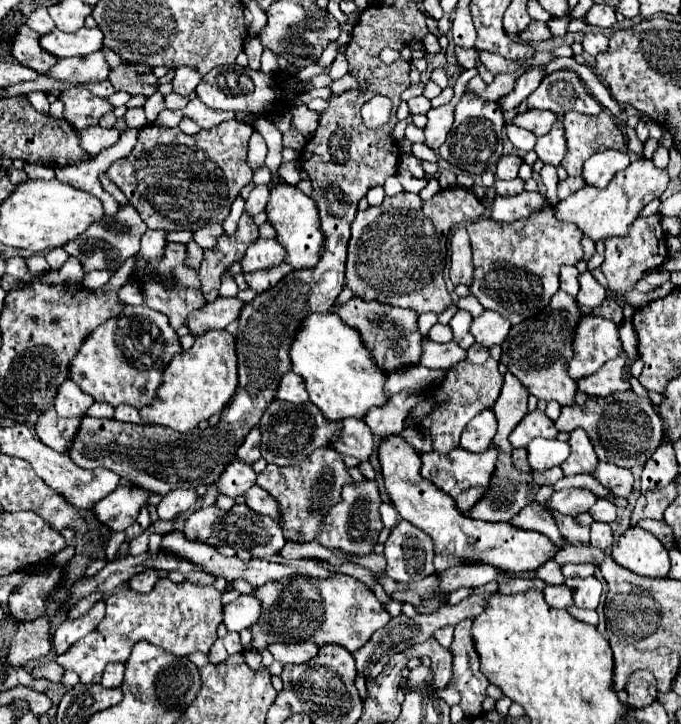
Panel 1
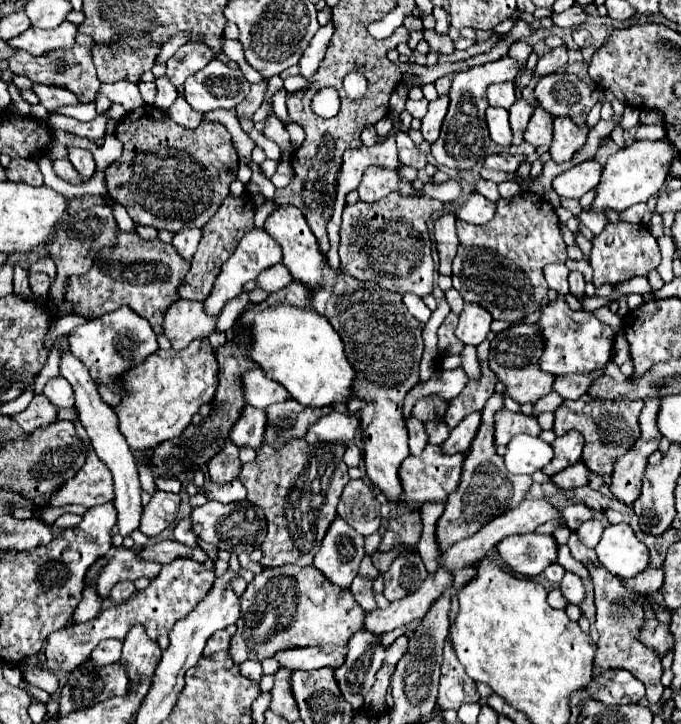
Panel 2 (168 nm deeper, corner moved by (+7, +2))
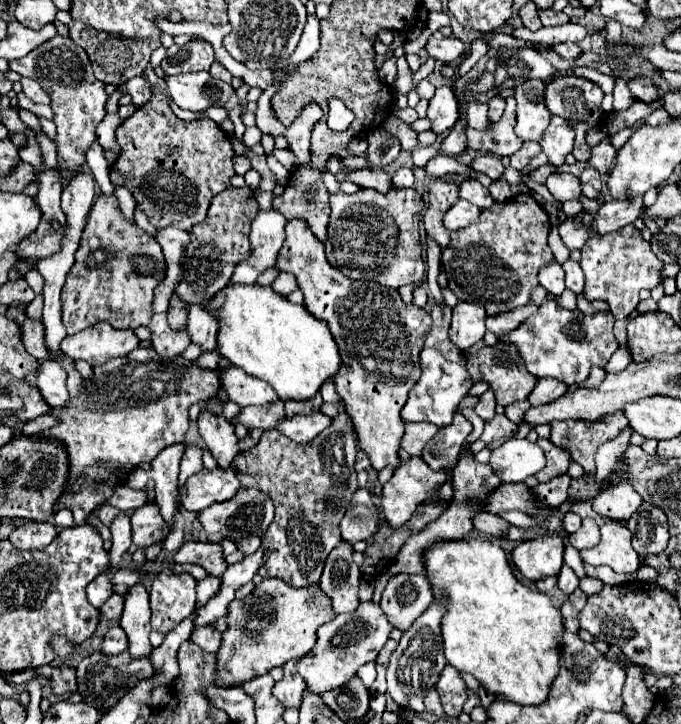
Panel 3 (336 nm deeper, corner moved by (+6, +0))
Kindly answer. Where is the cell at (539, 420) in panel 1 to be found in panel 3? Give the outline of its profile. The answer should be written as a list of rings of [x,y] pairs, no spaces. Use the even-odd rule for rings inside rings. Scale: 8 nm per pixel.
[[[496,415],[494,419],[486,421],[484,425],[484,433],[482,433],[482,441],[484,443],[494,443],[494,441],[504,441],[504,439],[510,439],[518,433],[518,425],[512,423],[506,415]]]

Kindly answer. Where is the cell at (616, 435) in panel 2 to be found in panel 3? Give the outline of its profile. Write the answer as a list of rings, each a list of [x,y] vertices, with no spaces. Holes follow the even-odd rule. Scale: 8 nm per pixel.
[[[612,413],[600,421],[552,421],[550,441],[570,451],[572,461],[580,463],[586,473],[596,473],[594,455],[602,443],[614,441],[628,427],[624,413]]]

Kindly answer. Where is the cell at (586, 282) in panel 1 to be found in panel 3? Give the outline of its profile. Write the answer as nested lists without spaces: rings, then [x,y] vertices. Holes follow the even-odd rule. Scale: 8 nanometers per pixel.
[[[568,259],[562,267],[566,271],[566,289],[570,289],[574,293],[580,293],[584,289],[584,273],[582,273],[580,265],[576,261]]]

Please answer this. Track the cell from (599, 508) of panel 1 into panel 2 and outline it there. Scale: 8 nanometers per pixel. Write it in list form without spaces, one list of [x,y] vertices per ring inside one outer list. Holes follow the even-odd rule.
[[[569,505],[569,507],[563,509],[563,515],[561,515],[561,517],[565,519],[567,527],[569,527],[571,531],[575,531],[577,525],[581,525],[583,521],[589,521],[589,519],[593,517],[593,511],[587,509],[585,505]]]

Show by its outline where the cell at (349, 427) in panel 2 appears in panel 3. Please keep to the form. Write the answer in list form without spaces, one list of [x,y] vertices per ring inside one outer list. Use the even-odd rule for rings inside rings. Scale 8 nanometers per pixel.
[[[312,413],[312,415],[296,415],[292,419],[284,419],[276,429],[296,443],[308,443],[318,433],[322,433],[330,423],[332,417],[324,413]]]

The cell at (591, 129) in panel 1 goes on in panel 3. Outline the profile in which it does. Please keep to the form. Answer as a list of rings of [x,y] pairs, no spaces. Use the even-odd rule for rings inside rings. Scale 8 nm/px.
[[[554,115],[540,145],[542,145],[542,151],[546,153],[546,157],[550,159],[550,163],[560,167],[560,165],[564,165],[564,157],[568,153],[572,153],[574,129],[568,125],[568,121]]]

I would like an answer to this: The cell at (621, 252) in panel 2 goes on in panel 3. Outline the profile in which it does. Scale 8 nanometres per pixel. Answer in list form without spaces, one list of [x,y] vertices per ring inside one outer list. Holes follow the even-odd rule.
[[[626,225],[624,229],[618,229],[616,233],[606,233],[604,237],[590,237],[584,243],[582,261],[580,267],[586,275],[586,287],[584,297],[588,301],[602,299],[610,305],[612,315],[616,319],[626,319],[628,313],[632,313],[638,305],[638,293],[642,289],[654,289],[660,283],[660,273],[664,269],[664,263],[652,253],[652,247],[648,241],[642,239],[640,231],[634,225]]]

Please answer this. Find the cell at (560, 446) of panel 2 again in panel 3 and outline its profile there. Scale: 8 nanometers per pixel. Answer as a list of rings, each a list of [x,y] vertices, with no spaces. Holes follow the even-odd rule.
[[[538,439],[538,445],[544,449],[546,467],[540,473],[536,473],[536,479],[538,481],[550,481],[558,475],[564,475],[568,471],[568,465],[570,465],[568,449],[560,449],[560,447],[552,445],[548,439]]]

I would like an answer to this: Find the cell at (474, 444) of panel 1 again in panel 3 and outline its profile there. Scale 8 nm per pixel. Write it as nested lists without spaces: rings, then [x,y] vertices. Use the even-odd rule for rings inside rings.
[[[456,413],[452,425],[442,427],[432,441],[422,451],[422,459],[432,465],[432,469],[454,469],[460,457],[460,451],[466,443],[466,437],[472,433],[472,423]]]

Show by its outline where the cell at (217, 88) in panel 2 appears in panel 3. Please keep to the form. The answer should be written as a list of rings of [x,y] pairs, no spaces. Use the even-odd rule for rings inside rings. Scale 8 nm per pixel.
[[[208,71],[204,73],[188,73],[188,75],[172,75],[166,77],[170,95],[180,109],[188,109],[194,113],[204,113],[214,105],[224,105],[236,89],[212,77]]]

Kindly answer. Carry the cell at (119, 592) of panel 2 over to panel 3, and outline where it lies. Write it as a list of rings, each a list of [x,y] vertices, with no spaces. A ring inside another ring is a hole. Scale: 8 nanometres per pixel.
[[[114,593],[102,607],[100,611],[108,617],[108,619],[118,619],[122,615],[122,609],[124,609],[124,595],[118,595]]]

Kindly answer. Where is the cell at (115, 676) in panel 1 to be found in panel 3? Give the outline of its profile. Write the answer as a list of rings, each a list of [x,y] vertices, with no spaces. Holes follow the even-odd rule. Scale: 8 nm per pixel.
[[[120,625],[110,627],[108,633],[104,635],[104,641],[102,641],[102,653],[118,655],[118,653],[126,651],[126,647],[128,647],[128,639],[126,639],[124,629]]]

